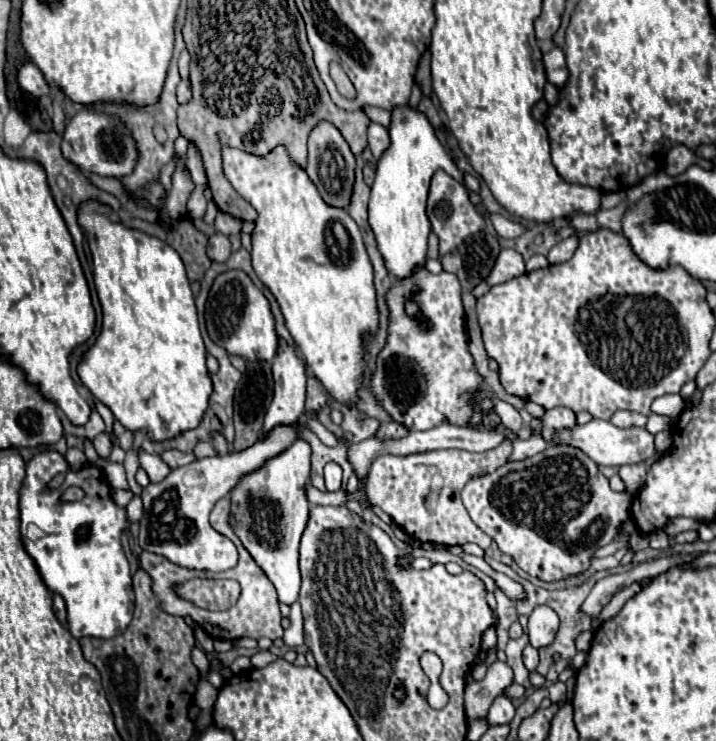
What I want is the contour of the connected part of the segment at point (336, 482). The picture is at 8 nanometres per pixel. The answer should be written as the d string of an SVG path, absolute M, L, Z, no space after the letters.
M327 463L325 483L327 483L327 491L339 491L341 489L341 467L337 467L335 463Z

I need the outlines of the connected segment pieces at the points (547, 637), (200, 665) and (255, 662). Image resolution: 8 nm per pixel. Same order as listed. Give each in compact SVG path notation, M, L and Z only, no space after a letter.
M539 605L529 615L527 635L529 635L529 643L533 647L539 649L539 647L545 647L545 645L553 643L557 629L559 629L559 617L551 607Z
M193 647L193 651L191 651L191 661L193 661L193 665L195 665L201 673L207 673L207 671L209 671L209 661L207 661L203 649Z
M259 651L259 653L255 653L255 655L251 657L251 665L257 667L257 669L261 669L261 667L269 665L271 661L275 661L275 659L277 659L277 657L275 657L271 651Z

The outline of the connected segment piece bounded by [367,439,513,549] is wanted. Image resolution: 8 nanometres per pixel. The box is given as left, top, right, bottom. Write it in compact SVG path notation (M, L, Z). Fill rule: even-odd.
M509 439L501 441L495 449L483 453L469 453L459 449L425 451L415 455L379 455L373 461L373 475L367 477L369 501L383 509L391 519L413 539L435 545L465 545L477 543L487 549L491 537L483 533L469 517L461 503L461 489L475 475L485 475L507 463L513 445Z

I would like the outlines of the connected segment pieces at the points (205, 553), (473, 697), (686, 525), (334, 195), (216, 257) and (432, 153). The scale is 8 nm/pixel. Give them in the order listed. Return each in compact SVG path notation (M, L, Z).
M311 411L311 415L303 415L293 425L277 425L263 437L259 437L251 447L233 451L227 455L215 455L207 459L197 459L189 465L177 467L171 471L161 483L149 483L149 487L143 489L141 499L145 505L145 513L139 521L139 545L141 549L149 549L153 553L161 553L169 557L169 561L189 567L189 569L209 569L209 571L227 571L237 565L237 547L233 541L229 541L225 535L217 533L209 525L209 513L211 507L229 495L229 491L241 481L243 475L249 475L257 469L261 469L269 459L281 455L299 435L303 429L311 429L319 439L333 447L337 445L337 437L327 431L319 419L317 411Z
M493 661L487 667L487 677L483 681L473 681L465 689L465 711L467 717L485 717L489 705L495 697L503 695L503 689L513 683L513 671L503 661Z
M677 517L677 519L673 519L667 527L665 527L665 531L667 531L667 535L669 537L675 537L677 533L681 533L681 531L695 531L699 527L699 521L695 521L695 519L687 519L687 517Z
M319 121L311 133L309 133L309 159L307 159L307 173L311 177L311 181L317 185L321 197L325 197L325 201L329 205L337 205L337 207L345 207L349 205L351 199L351 191L353 191L353 179L355 179L355 157L347 145L347 141L343 139L343 135L339 133L339 129L329 123L329 121Z
M215 233L213 237L209 237L209 247L207 247L207 255L211 261L227 261L231 255L231 243L225 235Z
M409 105L393 107L389 125L389 147L377 161L375 183L371 185L369 223L375 231L385 267L393 277L407 277L415 265L425 265L427 237L431 233L426 214L431 177L437 169L451 171L455 165L439 143L433 125L419 109Z

